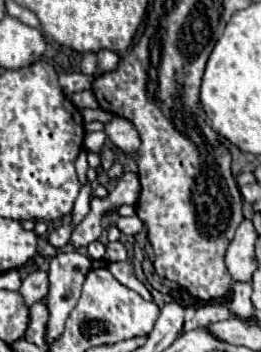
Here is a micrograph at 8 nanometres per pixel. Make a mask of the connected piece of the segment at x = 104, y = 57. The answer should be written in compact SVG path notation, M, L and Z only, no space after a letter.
M100 50L98 52L98 70L96 70L94 76L102 76L106 72L116 70L114 66L118 66L118 62L120 62L120 56L118 54L114 54L110 50Z

